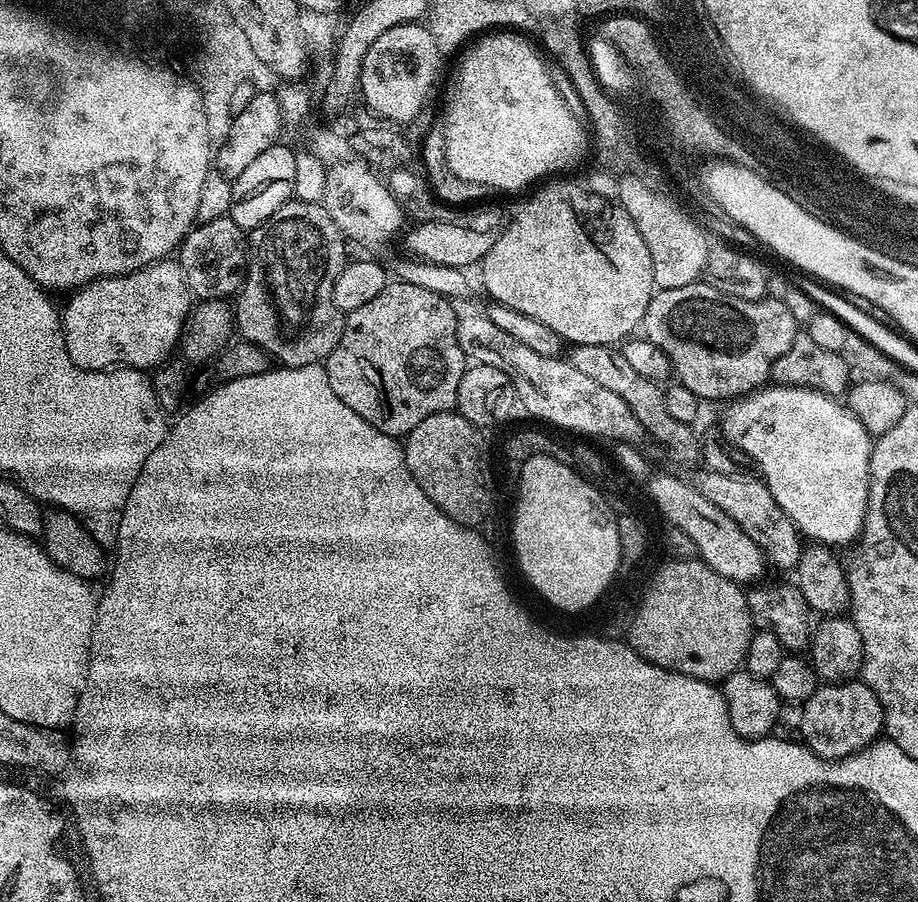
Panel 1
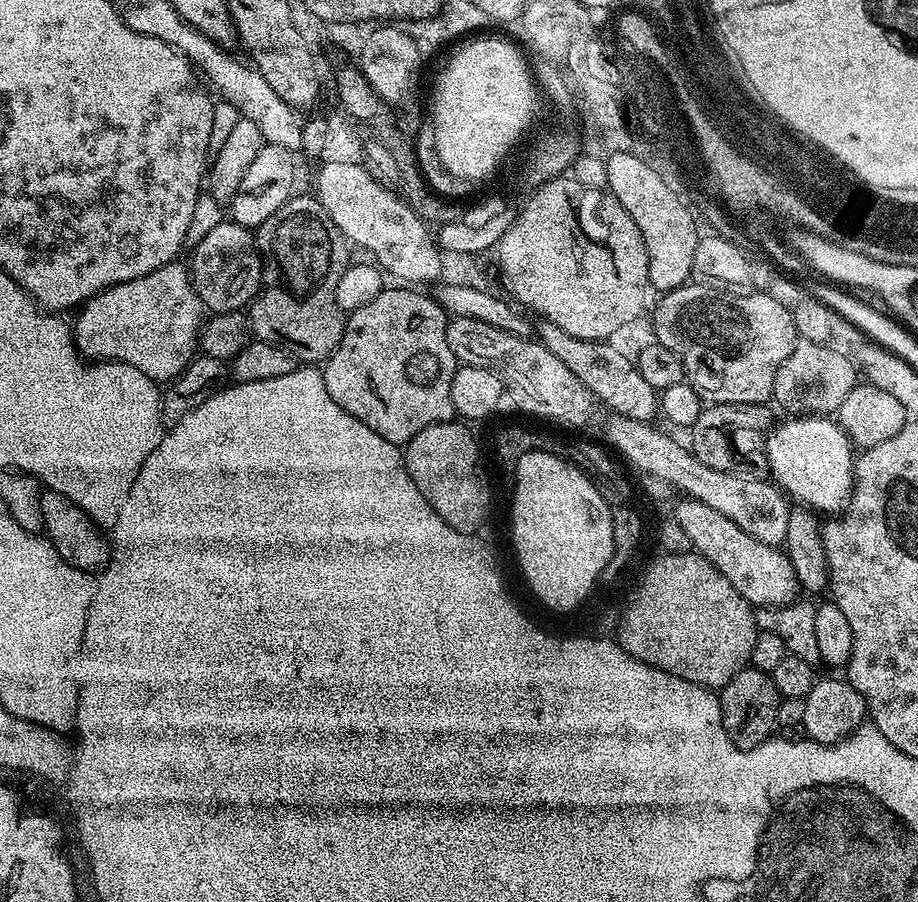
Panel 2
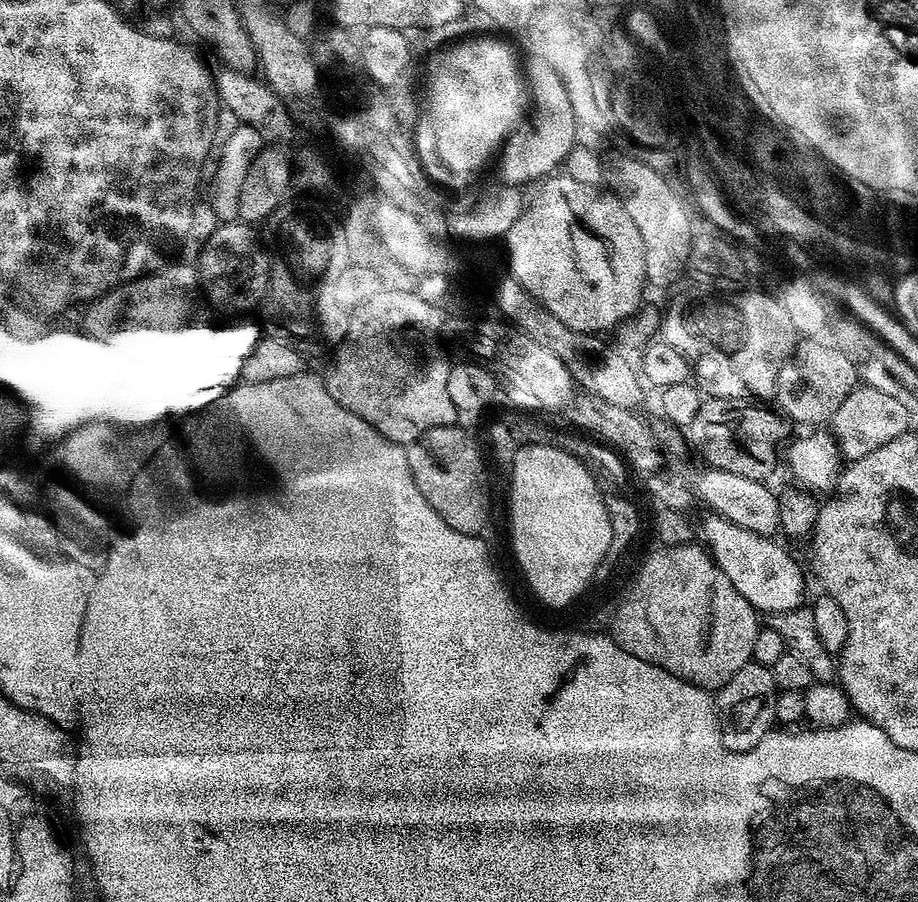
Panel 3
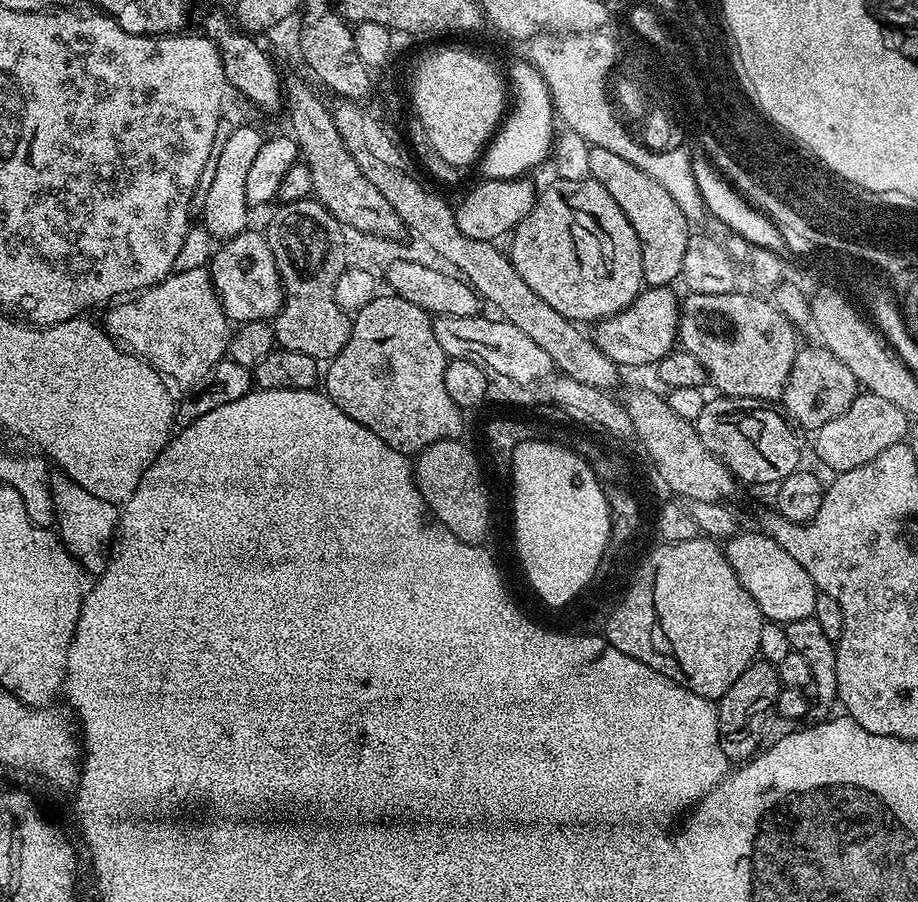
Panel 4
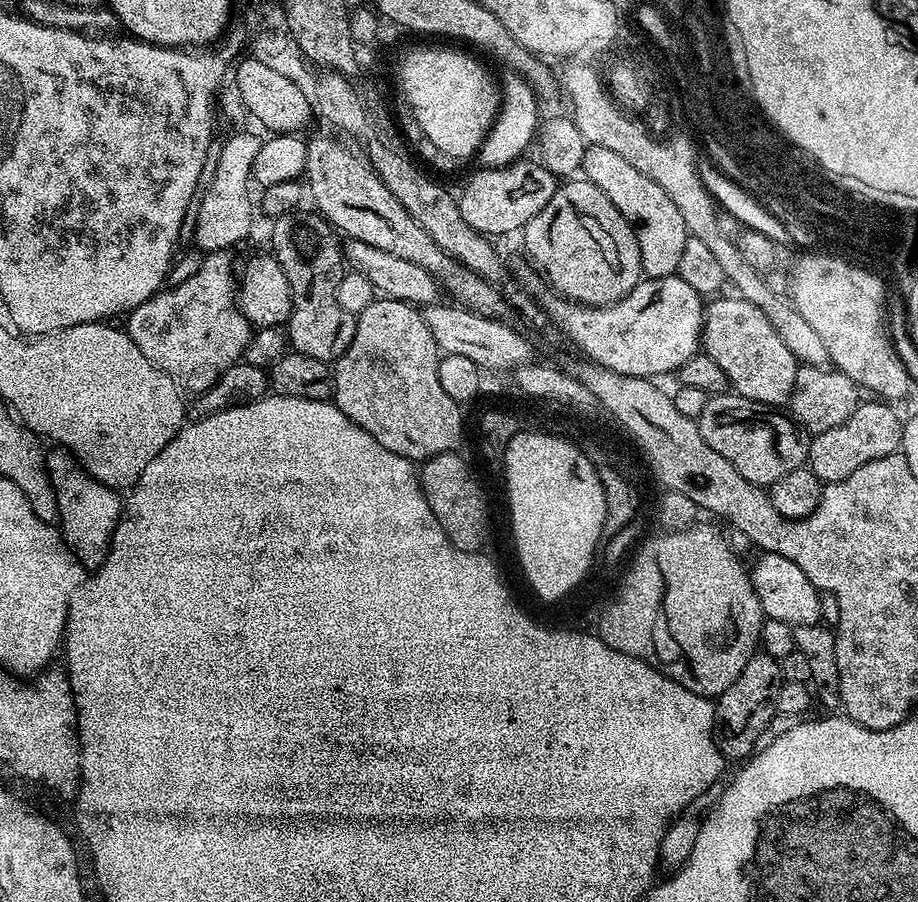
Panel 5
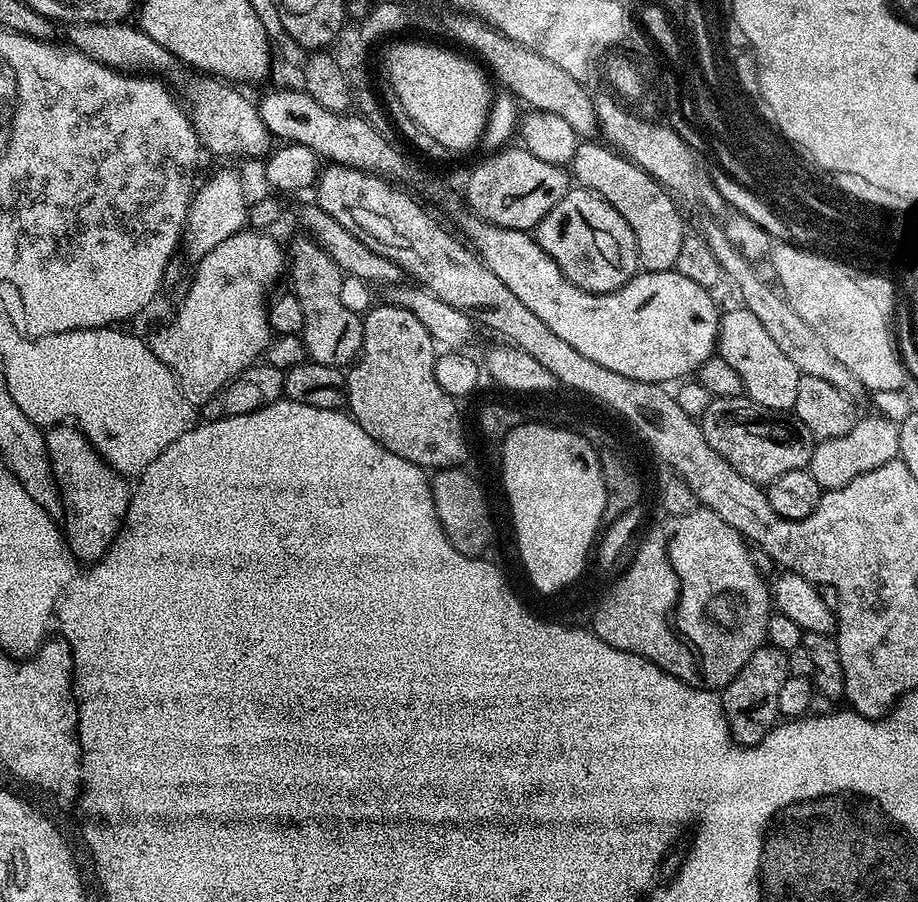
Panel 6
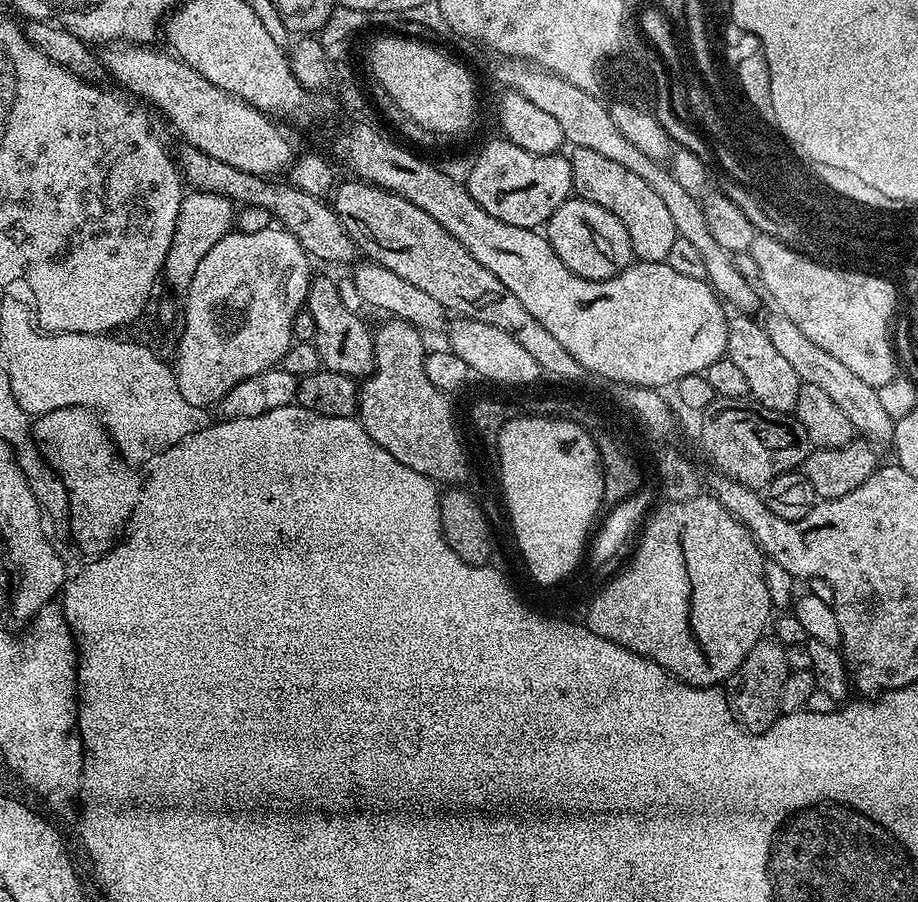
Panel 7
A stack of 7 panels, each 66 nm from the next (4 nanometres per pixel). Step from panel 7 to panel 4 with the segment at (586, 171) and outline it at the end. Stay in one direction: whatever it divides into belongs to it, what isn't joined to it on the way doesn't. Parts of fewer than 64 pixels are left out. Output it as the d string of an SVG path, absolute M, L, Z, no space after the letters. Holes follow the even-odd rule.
M590 147L590 166L588 174L597 180L618 202L622 214L634 226L634 234L640 239L642 250L642 274L644 283L649 288L666 288L680 280L682 258L686 258L686 242L690 235L690 221L682 210L678 210L678 202L670 198L670 193L663 186L658 186L650 174L642 174L638 166L626 162L626 158L618 158L610 150Z

